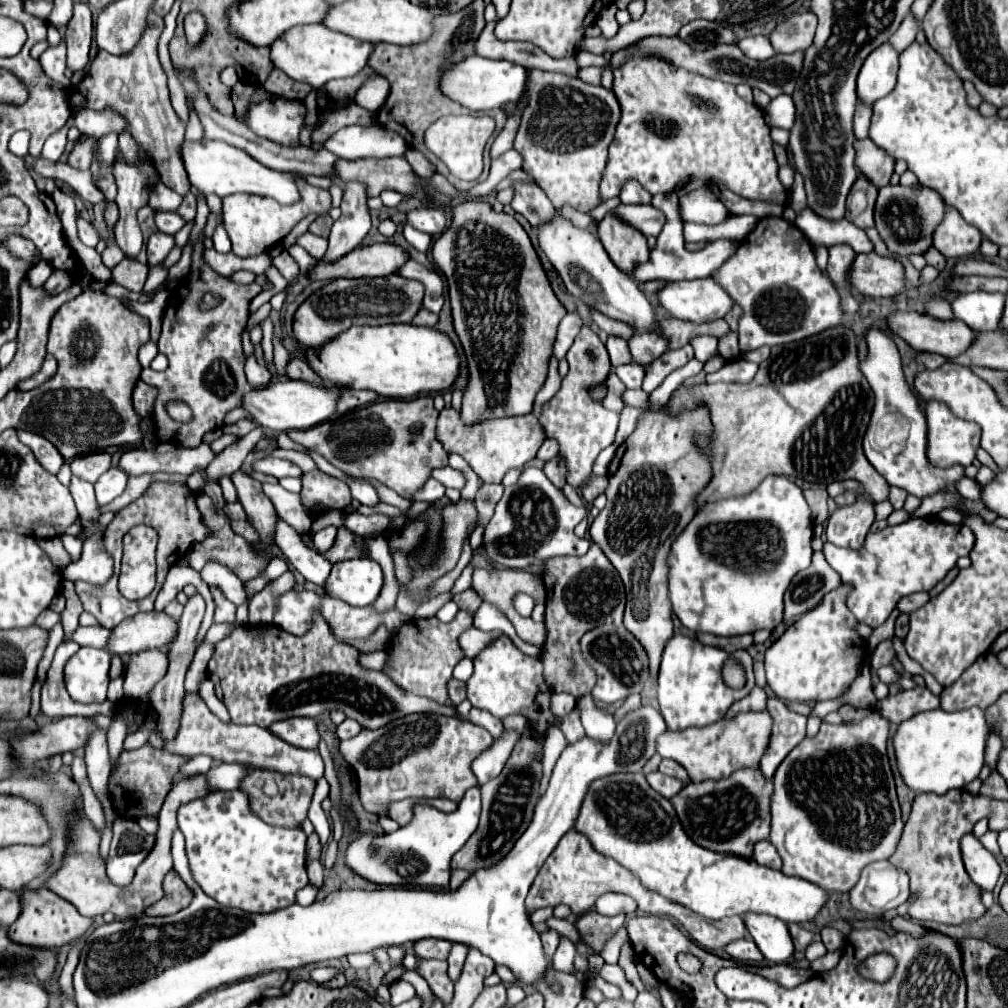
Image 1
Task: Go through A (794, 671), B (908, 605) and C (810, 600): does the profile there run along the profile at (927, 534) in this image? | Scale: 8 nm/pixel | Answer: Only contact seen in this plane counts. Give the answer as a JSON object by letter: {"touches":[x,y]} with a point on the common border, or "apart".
{"A":{"touches":[845,603]},"B":{"touches":[909,594]},"C":{"touches":[832,567]}}

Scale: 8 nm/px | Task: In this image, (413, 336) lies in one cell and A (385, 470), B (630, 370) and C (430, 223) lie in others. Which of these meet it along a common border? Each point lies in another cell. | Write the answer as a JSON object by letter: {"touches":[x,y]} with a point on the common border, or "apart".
{"A":{"touches":[407,399]},"B":"apart","C":"apart"}

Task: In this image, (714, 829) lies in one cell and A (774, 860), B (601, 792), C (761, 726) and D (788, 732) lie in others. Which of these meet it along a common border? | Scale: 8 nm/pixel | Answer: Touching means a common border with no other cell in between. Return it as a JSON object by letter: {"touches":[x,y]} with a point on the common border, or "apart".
{"A":{"touches":[755,844]},"B":{"touches":[699,844]},"C":{"touches":[723,777]},"D":{"touches":[763,774]}}

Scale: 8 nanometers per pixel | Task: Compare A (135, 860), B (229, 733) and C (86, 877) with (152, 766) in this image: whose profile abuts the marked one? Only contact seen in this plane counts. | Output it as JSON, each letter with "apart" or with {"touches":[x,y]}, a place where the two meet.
{"A":{"touches":[126,817]},"B":{"touches":[176,754]},"C":{"touches":[166,795]}}

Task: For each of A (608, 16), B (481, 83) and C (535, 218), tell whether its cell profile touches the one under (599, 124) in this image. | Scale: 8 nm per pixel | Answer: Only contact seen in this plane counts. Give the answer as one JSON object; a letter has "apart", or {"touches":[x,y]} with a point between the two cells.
{"A":"apart","B":{"touches":[528,82]},"C":{"touches":[546,195]}}

